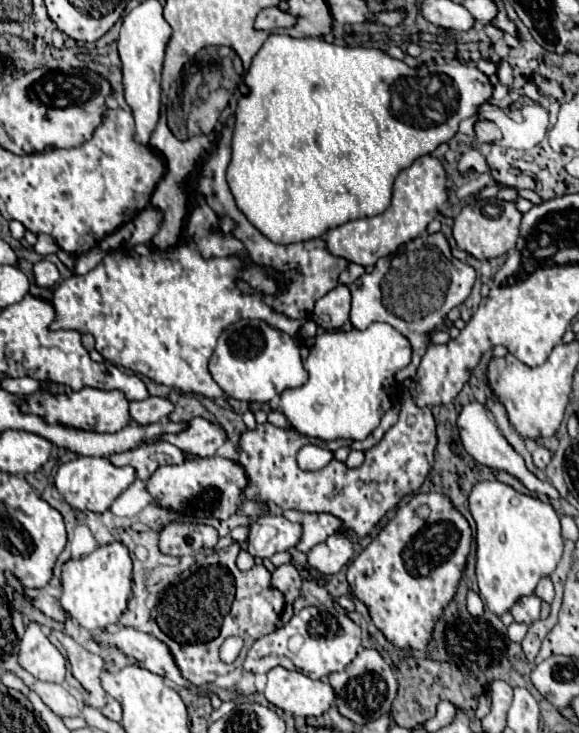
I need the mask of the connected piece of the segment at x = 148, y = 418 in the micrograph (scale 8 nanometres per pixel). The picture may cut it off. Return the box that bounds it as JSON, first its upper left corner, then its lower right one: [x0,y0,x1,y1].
[130,397,174,425]

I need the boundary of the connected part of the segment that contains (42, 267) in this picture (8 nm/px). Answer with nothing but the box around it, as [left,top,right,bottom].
[32,259,60,289]

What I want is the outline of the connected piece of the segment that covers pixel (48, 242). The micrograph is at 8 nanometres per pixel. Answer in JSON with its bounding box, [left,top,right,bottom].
[34,233,58,257]

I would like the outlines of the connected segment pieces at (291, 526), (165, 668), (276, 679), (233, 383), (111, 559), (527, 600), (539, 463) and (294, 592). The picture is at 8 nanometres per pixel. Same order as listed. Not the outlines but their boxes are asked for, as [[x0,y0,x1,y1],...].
[[248,514,302,557],[94,628,192,687],[264,667,334,717],[208,319,308,403],[60,541,132,631],[512,595,540,623],[532,447,550,469],[272,563,302,603]]

